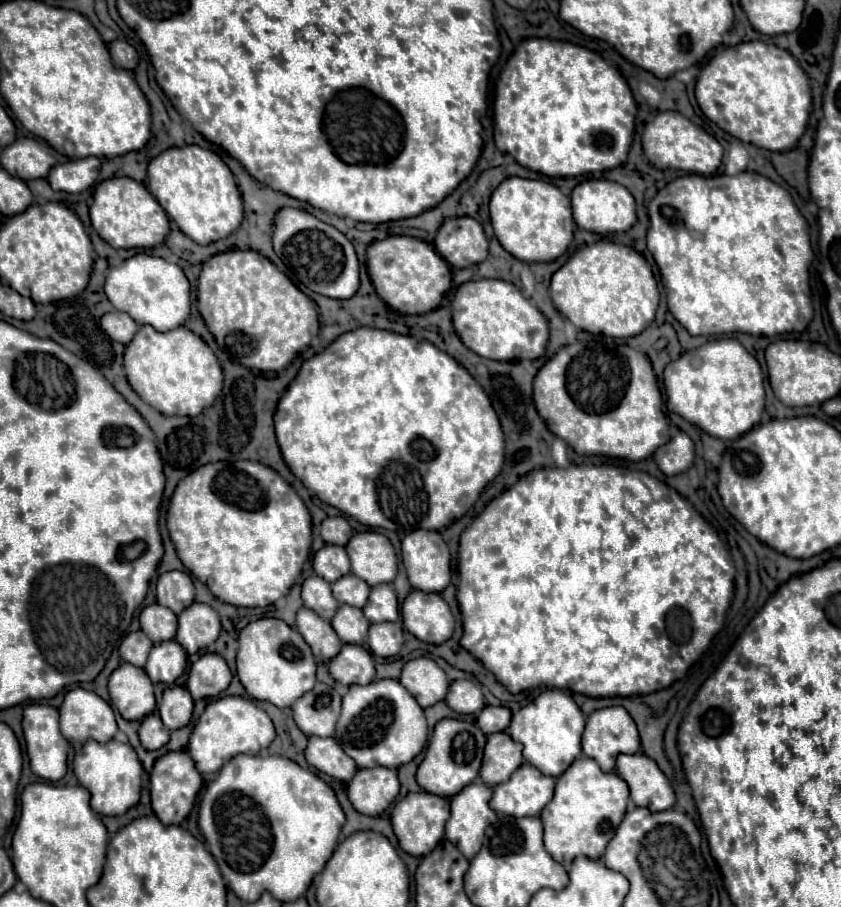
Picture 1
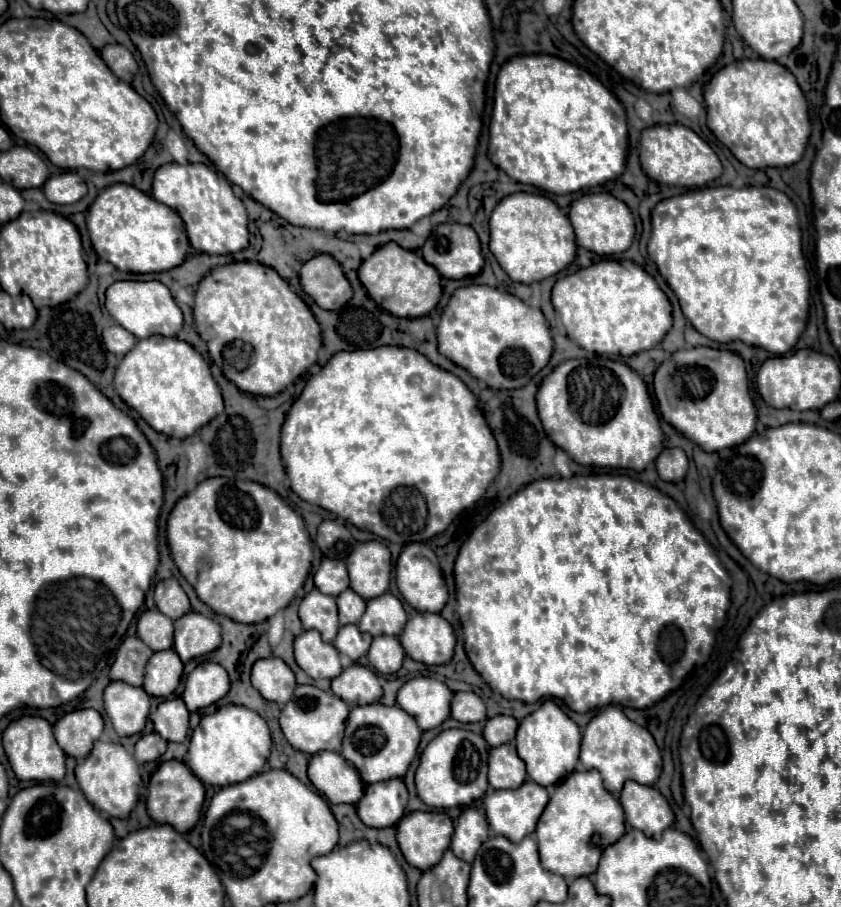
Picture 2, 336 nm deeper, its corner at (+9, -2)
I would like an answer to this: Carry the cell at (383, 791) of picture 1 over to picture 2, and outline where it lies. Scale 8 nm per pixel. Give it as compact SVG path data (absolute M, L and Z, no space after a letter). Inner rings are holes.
M388 779L366 785L364 797L358 801L358 817L374 829L394 827L406 815L408 789L402 779Z

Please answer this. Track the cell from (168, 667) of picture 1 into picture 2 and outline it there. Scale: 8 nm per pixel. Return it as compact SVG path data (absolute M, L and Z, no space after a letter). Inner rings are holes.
M166 649L152 655L144 673L144 691L152 697L168 697L180 683L184 665L176 651Z

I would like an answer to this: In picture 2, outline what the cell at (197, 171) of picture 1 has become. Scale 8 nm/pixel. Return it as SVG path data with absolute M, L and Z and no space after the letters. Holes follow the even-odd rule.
M202 163L162 165L154 173L152 197L180 213L194 251L208 255L228 255L248 247L246 207L240 199L236 199L230 181L218 171Z

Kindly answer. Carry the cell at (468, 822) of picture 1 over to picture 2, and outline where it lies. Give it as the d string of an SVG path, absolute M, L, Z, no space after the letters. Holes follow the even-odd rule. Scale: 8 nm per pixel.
M470 807L456 819L454 825L456 829L452 835L450 849L456 857L464 859L466 863L472 863L480 845L488 839L488 821L478 809Z

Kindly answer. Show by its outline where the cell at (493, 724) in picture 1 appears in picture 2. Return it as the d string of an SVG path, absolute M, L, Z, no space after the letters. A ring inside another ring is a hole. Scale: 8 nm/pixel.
M496 715L492 719L486 721L484 727L484 739L488 741L490 747L500 747L504 743L514 741L516 737L516 727L518 721L514 717L506 717L506 715Z

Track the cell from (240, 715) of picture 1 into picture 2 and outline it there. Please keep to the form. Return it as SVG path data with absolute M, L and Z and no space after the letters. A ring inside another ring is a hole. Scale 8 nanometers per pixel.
M224 705L200 719L200 725L190 739L186 765L202 783L228 787L262 773L264 763L270 755L270 747L270 729L258 713L242 705Z

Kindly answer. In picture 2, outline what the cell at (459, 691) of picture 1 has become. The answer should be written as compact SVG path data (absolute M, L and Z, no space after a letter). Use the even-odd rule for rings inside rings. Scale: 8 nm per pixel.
M460 691L454 693L452 699L452 717L462 723L476 723L486 719L486 707L484 701L472 693L472 691Z

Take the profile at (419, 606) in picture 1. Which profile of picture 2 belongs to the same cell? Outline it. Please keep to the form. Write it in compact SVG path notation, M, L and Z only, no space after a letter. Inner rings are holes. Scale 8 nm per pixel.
M416 613L400 635L406 655L424 665L446 665L456 647L450 623L438 613Z

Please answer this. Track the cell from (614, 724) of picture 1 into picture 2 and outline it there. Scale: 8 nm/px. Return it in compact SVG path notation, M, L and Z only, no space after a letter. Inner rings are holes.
M616 705L604 707L588 725L582 737L580 763L584 769L596 769L602 773L604 787L610 793L620 793L624 783L636 781L640 785L654 785L662 773L662 757L652 733L630 721L624 711Z

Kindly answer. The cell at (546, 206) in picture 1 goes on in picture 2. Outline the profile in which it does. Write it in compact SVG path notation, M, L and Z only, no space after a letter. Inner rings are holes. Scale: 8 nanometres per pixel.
M512 193L492 211L490 251L512 281L530 285L566 269L574 261L576 239L568 217L552 199L536 193Z

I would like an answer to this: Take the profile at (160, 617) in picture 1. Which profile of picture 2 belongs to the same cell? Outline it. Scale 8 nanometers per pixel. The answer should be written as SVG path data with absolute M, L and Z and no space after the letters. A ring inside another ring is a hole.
M158 609L144 611L138 619L138 637L152 647L152 651L172 649L174 621L162 615Z

